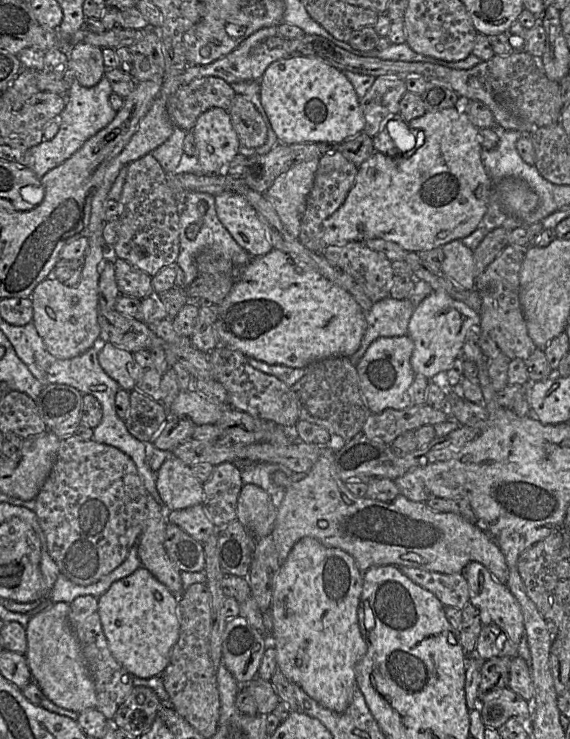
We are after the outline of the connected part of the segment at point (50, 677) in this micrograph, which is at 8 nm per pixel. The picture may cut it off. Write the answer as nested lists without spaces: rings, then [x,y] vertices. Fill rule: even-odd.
[[[57,602],[30,618],[26,626],[25,657],[32,682],[38,685],[44,696],[59,707],[80,713],[95,708],[96,690],[80,642],[71,627],[69,612],[70,604]]]

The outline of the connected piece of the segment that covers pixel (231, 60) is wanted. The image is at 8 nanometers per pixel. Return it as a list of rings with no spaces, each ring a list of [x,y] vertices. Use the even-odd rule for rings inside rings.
[[[277,26],[262,28],[247,39],[242,41],[229,54],[204,65],[189,65],[182,74],[182,85],[187,85],[191,81],[202,77],[217,77],[226,81],[228,84],[244,82],[244,81],[259,81],[265,72],[266,68],[274,61],[295,56],[303,56],[298,51],[285,51],[280,48],[269,48],[266,45],[266,40],[269,37],[277,35]]]

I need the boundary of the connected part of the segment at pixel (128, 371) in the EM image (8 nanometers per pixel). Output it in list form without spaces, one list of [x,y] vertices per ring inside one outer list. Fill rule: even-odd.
[[[106,342],[98,353],[98,361],[103,370],[121,388],[126,391],[135,389],[136,380],[133,353],[110,342]]]

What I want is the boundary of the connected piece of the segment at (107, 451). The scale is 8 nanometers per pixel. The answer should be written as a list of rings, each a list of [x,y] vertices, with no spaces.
[[[62,438],[51,472],[35,498],[35,513],[60,573],[76,584],[90,585],[116,569],[138,542],[147,516],[147,497],[135,463],[124,452],[93,439]]]

